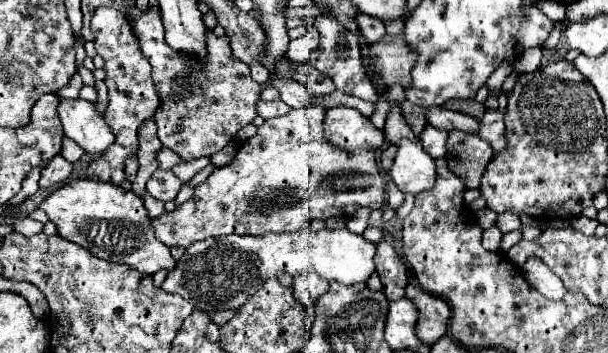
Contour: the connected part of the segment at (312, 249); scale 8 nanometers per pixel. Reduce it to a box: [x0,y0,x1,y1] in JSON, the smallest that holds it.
[160,228,376,310]

